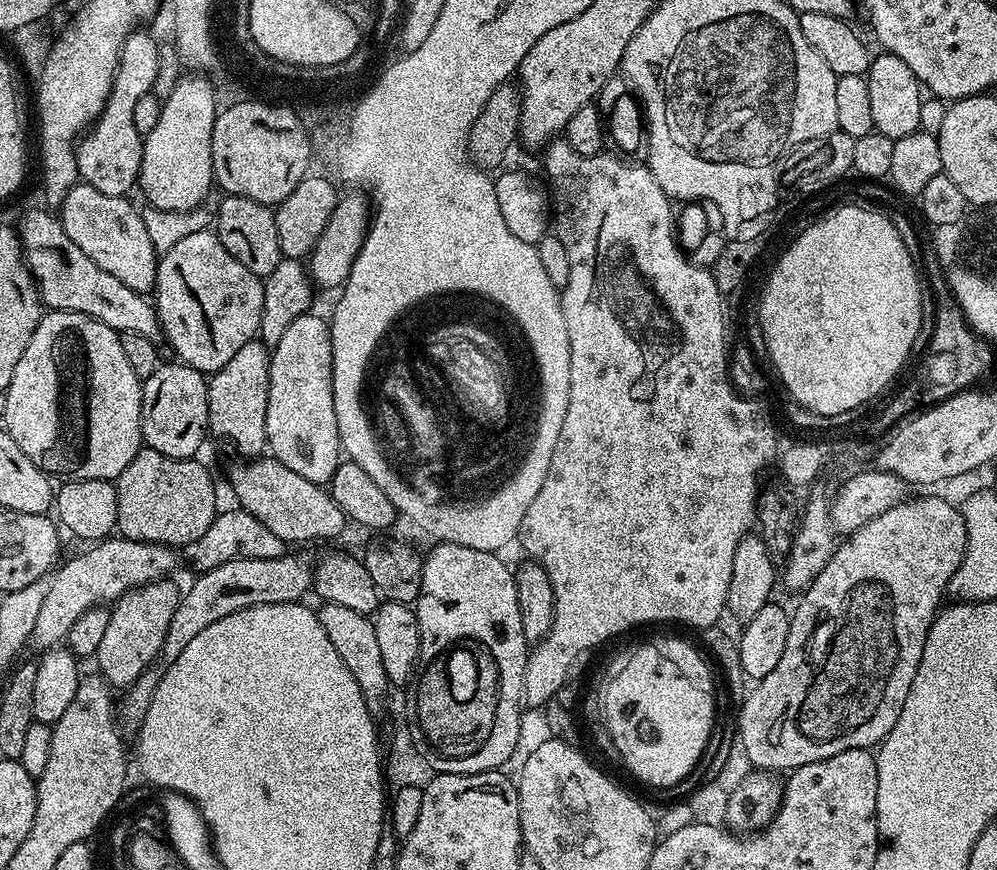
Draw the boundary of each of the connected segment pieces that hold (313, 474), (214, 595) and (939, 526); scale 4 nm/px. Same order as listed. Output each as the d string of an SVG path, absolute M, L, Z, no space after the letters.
M312 315L294 318L286 334L271 345L266 448L278 462L282 462L282 466L290 466L294 474L302 474L306 482L328 486L334 478L334 470L338 470L342 462L342 449L338 438L338 418L334 414L329 321Z
M291 554L269 560L241 556L239 559L223 562L220 566L215 566L214 569L201 571L196 577L198 577L197 580L188 589L186 587L183 589L178 606L174 610L174 618L170 618L164 645L160 647L160 656L165 665L173 664L178 658L178 654L182 654L182 650L186 650L186 645L196 635L202 634L202 630L206 630L206 626L214 626L214 622L218 622L230 614L253 608L259 604L295 604L303 601L304 595L307 592L311 593L314 588L314 564L304 556L291 556Z
M920 496L917 500L905 498L886 514L878 514L866 526L852 533L832 553L826 566L814 577L811 584L803 589L800 605L790 612L788 633L786 634L786 650L782 650L782 659L766 678L762 678L748 692L743 703L739 705L738 744L744 747L751 767L756 770L767 770L773 774L780 771L801 768L810 762L822 762L822 758L834 758L834 754L842 754L842 750L855 748L875 749L881 740L890 734L894 722L898 722L898 714L902 714L902 702L906 702L906 694L910 694L910 682L914 682L914 674L918 674L918 662L922 662L922 650L926 646L928 631L942 607L940 599L948 592L948 582L963 562L967 550L967 526L963 522L963 514L956 504L943 500L940 496Z

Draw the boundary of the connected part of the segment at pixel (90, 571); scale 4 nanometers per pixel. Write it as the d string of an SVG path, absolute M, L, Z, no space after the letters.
M105 538L85 548L88 548L85 552L70 557L68 561L65 559L51 573L50 591L42 602L27 643L27 647L33 648L36 654L57 647L67 637L70 626L74 626L74 622L78 622L78 618L91 608L111 605L131 588L171 577L178 556L177 549L169 548L167 544L147 544L123 538Z

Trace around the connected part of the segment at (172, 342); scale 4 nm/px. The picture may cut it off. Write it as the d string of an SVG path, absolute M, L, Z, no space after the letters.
M205 230L190 234L159 257L154 303L163 339L168 339L169 346L176 351L175 359L179 363L188 364L199 372L216 372L222 366L226 366L226 362L230 362L230 358L234 358L234 354L238 354L238 350L242 350L246 342L257 339L263 297L263 279L246 270L246 266L242 266L242 262L238 262L238 258L234 258L234 254L226 250L226 246L222 246L215 231Z

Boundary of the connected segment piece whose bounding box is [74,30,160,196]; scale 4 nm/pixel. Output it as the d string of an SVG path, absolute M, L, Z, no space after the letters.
M144 30L132 32L120 51L120 68L106 106L74 148L80 180L94 186L94 190L102 190L102 194L111 196L128 196L131 188L137 187L145 137L140 136L134 126L134 105L138 98L157 87L155 84L159 76L160 48L155 38L147 36Z

